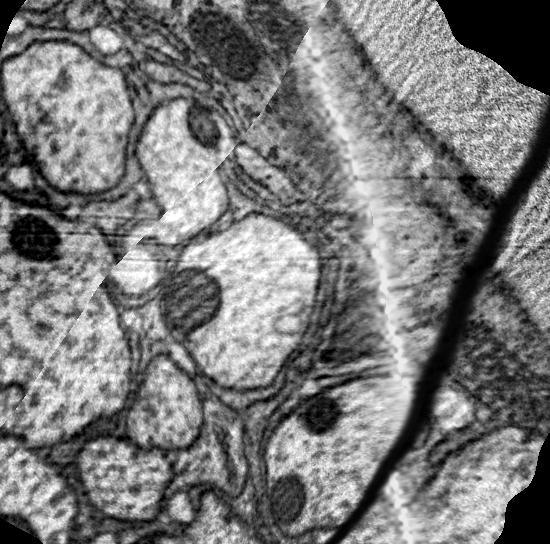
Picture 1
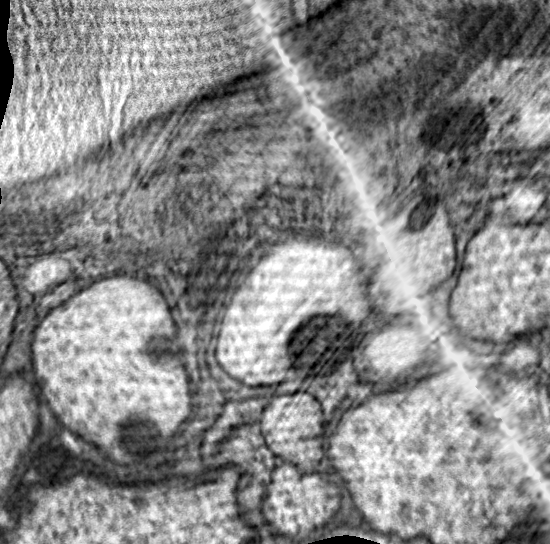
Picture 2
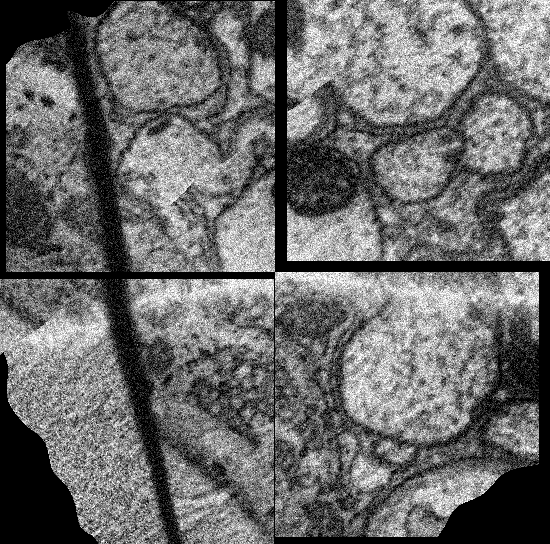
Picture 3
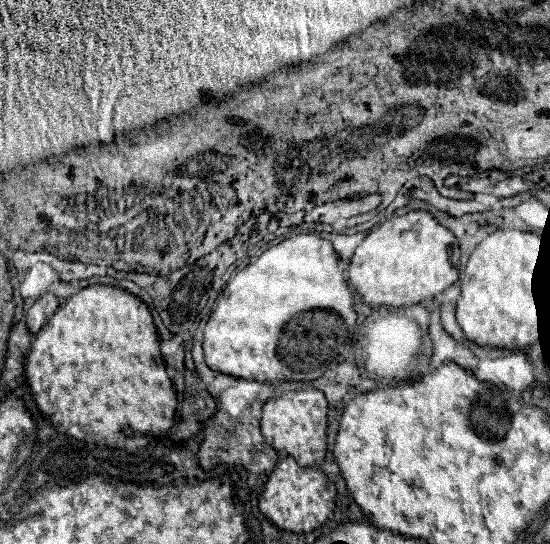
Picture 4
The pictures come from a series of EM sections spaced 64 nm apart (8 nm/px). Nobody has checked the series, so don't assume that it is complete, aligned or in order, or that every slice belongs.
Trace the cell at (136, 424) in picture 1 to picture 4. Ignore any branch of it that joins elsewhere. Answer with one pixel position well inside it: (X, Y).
(294, 423)

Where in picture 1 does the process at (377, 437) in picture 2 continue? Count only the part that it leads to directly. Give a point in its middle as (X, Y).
(42, 296)

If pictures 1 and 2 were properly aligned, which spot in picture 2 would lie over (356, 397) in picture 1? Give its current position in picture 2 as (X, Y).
(152, 316)

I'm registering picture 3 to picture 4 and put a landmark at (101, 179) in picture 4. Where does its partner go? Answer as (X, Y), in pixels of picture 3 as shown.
(269, 478)

